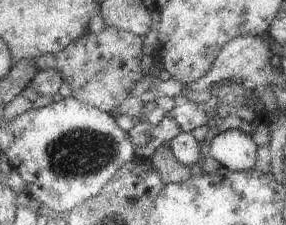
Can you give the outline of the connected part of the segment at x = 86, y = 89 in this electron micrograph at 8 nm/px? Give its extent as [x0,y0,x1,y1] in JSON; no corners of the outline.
[38,27,144,112]

